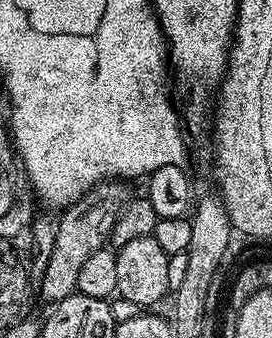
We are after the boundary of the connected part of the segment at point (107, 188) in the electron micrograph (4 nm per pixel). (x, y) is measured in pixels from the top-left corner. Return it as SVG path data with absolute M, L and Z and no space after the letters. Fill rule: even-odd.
M123 180L98 182L72 206L66 207L60 213L63 215L58 215L57 240L53 240L53 252L49 252L49 264L45 267L44 283L38 294L40 299L47 301L47 304L54 304L76 293L75 285L77 276L81 273L81 264L85 264L93 252L108 245L113 224L117 224L117 216L133 197L133 191L127 186L130 185Z

